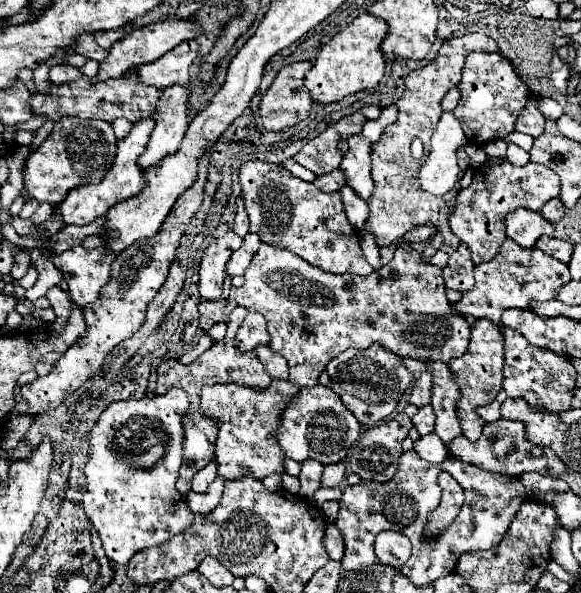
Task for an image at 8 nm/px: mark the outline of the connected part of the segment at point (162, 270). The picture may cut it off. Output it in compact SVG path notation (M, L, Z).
M210 150L202 156L200 174L198 174L194 186L190 186L190 190L186 190L186 194L182 194L182 198L178 198L176 206L166 216L166 222L162 222L162 230L158 230L158 234L154 234L152 238L136 242L134 246L128 246L126 250L116 254L116 260L110 270L110 280L102 288L102 294L98 296L96 302L82 308L86 330L80 336L80 340L76 340L60 356L58 364L54 366L54 370L48 376L36 378L34 382L22 386L22 396L28 400L28 410L24 414L36 418L36 416L44 414L46 410L56 408L62 402L64 396L60 396L60 394L66 394L66 388L74 390L74 386L80 386L82 380L86 380L86 378L72 378L72 370L98 370L102 366L104 356L116 346L118 340L122 340L122 326L138 328L144 322L146 306L156 296L158 288L166 282L170 264L174 260L174 252L178 248L178 240L202 204L202 194L204 194L204 184L206 184L206 174L208 174L208 160L210 160Z

